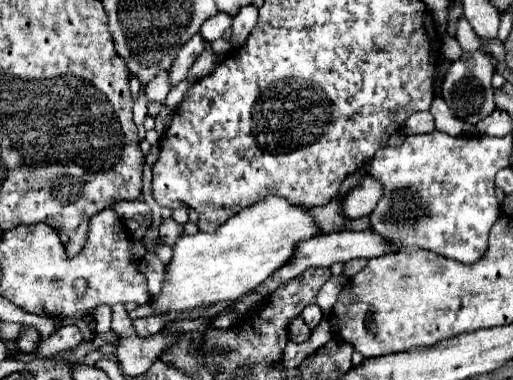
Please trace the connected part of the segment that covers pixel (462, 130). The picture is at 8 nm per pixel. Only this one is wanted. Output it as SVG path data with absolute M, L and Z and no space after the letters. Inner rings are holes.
M434 98L432 102L432 116L434 116L434 126L436 130L450 134L450 136L472 136L476 134L474 124L464 124L464 120L452 116L452 110L442 98Z

